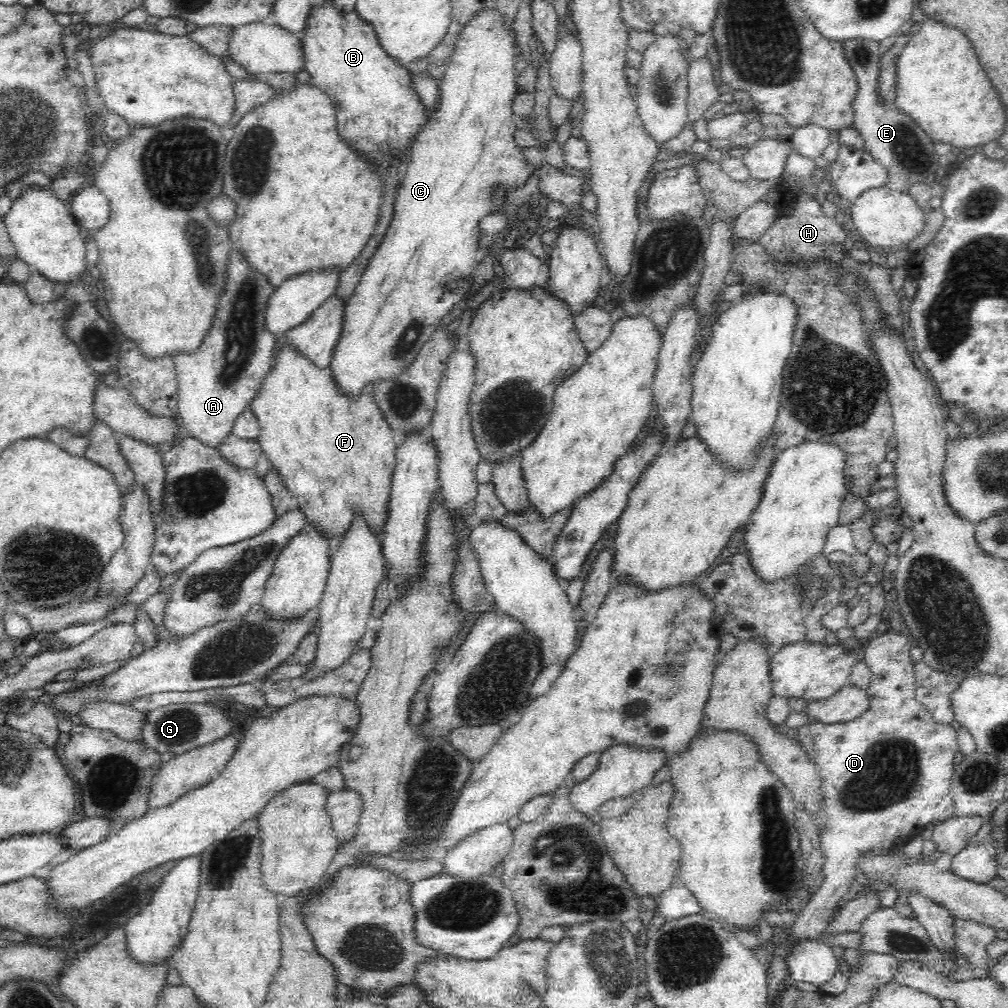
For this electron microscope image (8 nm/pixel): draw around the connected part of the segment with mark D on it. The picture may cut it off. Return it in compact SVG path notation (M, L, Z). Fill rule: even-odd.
M885 632L881 636L873 638L864 648L863 662L868 667L871 673L870 686L867 688L867 696L870 700L870 706L862 716L855 718L847 723L836 724L824 724L820 721L812 720L808 726L800 726L798 728L799 733L797 739L800 742L800 746L806 751L809 761L815 766L817 770L817 777L821 782L819 786L819 801L820 806L816 810L815 825L817 826L817 840L819 840L819 852L823 856L823 862L819 866L824 874L824 881L819 886L819 889L814 893L808 893L808 902L806 906L802 907L802 910L795 916L794 923L791 926L792 938L788 940L790 942L794 937L806 937L812 939L818 939L820 934L827 928L830 916L837 911L839 906L847 898L848 890L850 887L857 885L856 874L860 874L860 865L858 860L862 860L864 856L884 856L886 852L891 852L893 849L908 844L912 838L921 835L928 825L941 824L951 820L955 817L956 806L954 805L954 797L952 797L949 791L951 776L953 774L954 757L958 752L959 746L957 741L957 733L961 728L958 721L954 720L951 723L938 723L933 718L933 715L927 710L926 707L920 705L916 700L916 684L915 684L915 668L914 660L910 656L911 648L913 645L908 641L908 638L901 633Z

